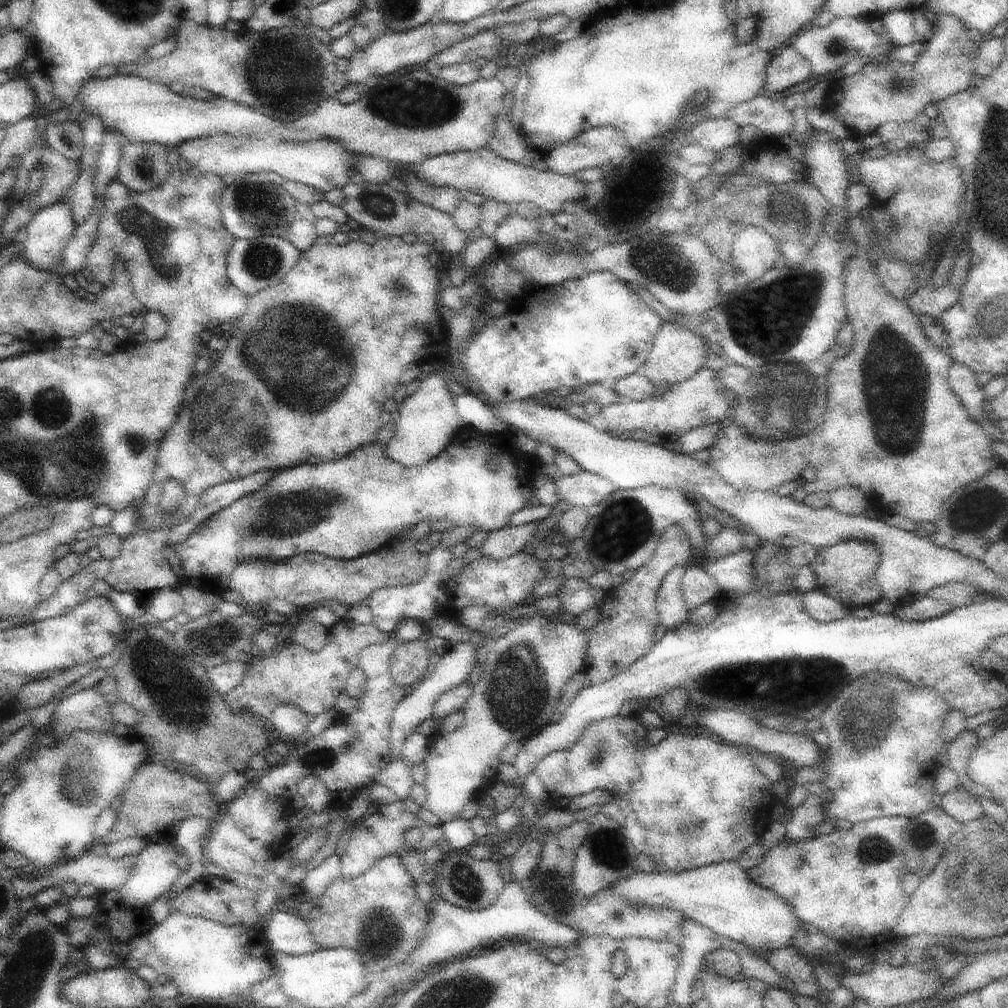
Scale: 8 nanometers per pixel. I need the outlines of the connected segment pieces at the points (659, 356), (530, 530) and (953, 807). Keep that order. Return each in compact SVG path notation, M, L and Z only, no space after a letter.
M665 322L657 336L655 336L655 344L653 344L653 350L649 352L649 358L645 360L643 364L643 370L641 374L647 376L655 388L665 382L669 386L673 384L681 384L689 378L693 378L701 368L705 368L705 362L707 362L707 356L709 356L709 350L707 350L707 340L699 334L699 332L693 332L693 330L685 330L681 328L679 324L675 322Z
M539 522L525 524L525 526L507 526L489 534L489 538L481 546L481 554L501 562L511 558L513 554L521 552L527 542L535 542L535 534L539 530Z
M965 788L943 794L941 796L941 808L949 816L953 816L957 822L963 822L963 824L979 820L983 816L983 808L981 808L977 796L969 794Z

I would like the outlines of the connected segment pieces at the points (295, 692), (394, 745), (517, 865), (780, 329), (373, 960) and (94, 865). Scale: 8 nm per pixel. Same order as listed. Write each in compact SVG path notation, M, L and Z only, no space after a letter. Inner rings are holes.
M339 620L329 628L329 638L323 650L309 652L305 646L299 646L297 642L287 642L273 650L271 654L265 654L249 664L247 678L233 688L225 700L227 706L235 712L249 712L257 718L263 718L265 724L271 722L273 712L279 704L291 704L303 710L307 716L317 716L327 710L333 710L333 704L337 696L345 690L347 678L353 668L359 666L359 654L361 650L369 646L379 646L389 640L389 634L379 630L375 624L357 624L353 620Z
M471 642L469 644L449 644L447 648L441 648L441 660L439 660L439 666L435 668L435 672L431 676L423 676L423 680L413 686L415 690L411 694L407 694L397 704L397 708L393 712L393 722L391 722L391 752L389 752L389 762L401 758L401 750L403 750L407 738L419 728L421 722L425 722L427 718L433 716L435 700L443 692L447 692L447 690L451 690L451 688L455 688L455 686L459 686L459 684L463 684L467 680L471 668L477 666L475 652L477 652L477 648Z
M531 836L523 844L519 844L517 850L509 856L509 860L511 860L511 874L513 874L517 884L521 880L527 880L535 872L539 860L541 860L541 850L543 850L541 838L533 838Z
M811 130L807 148L803 150L803 164L807 166L807 182L811 182L823 198L827 198L829 214L823 222L815 250L805 256L801 266L771 268L755 282L737 286L721 300L721 304L709 310L709 318L715 320L721 334L721 348L725 360L739 366L757 368L761 364L795 360L801 364L827 358L835 352L839 332L847 324L845 308L845 270L851 256L859 252L857 242L849 232L849 174L843 166L843 154L839 140L831 132Z
M387 856L365 874L343 880L337 878L321 896L319 916L309 922L319 950L347 948L361 954L367 974L381 972L403 962L425 934L431 922L431 908L417 896L415 880L403 868L399 856Z
M91 850L77 860L71 860L63 866L55 866L47 876L35 878L29 886L33 890L55 888L59 890L65 882L73 882L79 888L85 884L95 886L97 892L109 892L121 888L131 872L135 870L137 856L125 856L121 860L111 860L105 854L97 856Z

